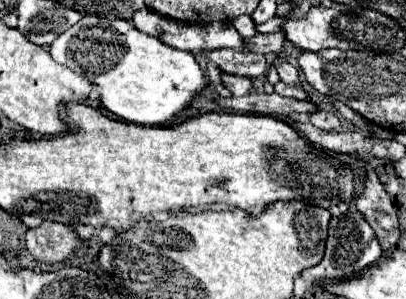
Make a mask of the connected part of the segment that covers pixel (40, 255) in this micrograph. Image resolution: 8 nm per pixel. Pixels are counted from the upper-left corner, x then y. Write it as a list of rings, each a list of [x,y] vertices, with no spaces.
[[[44,221],[26,233],[28,251],[36,261],[42,263],[62,263],[78,247],[82,247],[82,243],[84,239],[78,237],[72,225],[56,221]]]

